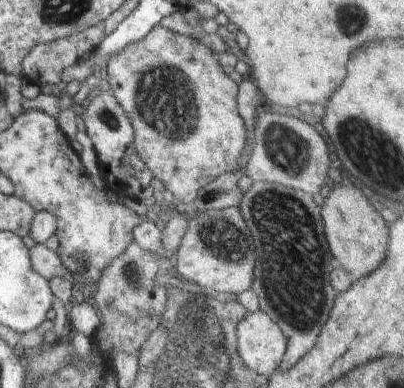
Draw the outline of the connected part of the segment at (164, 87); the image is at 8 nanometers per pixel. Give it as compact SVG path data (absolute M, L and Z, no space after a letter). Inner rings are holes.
M157 25L149 34L138 43L126 46L117 56L110 58L108 61L108 84L110 85L111 94L116 98L124 113L131 120L131 126L134 136L135 150L139 154L139 158L148 166L149 172L153 177L157 178L166 187L166 190L172 192L176 198L176 202L192 206L197 198L197 193L202 186L209 184L227 173L238 172L240 154L245 147L246 132L244 124L237 110L237 95L239 94L239 86L228 75L223 72L219 64L218 56L212 54L210 48L206 48L204 44L200 44L194 38L167 30L161 25Z

